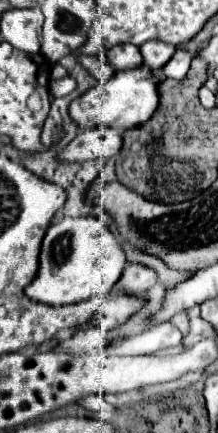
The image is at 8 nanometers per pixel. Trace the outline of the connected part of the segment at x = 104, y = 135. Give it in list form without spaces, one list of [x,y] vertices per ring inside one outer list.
[[[94,127],[80,131],[62,151],[60,161],[94,161],[114,157],[122,147],[122,129]]]

